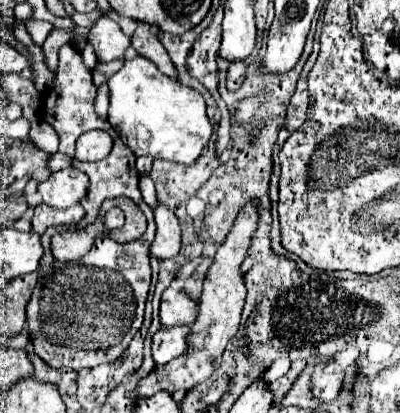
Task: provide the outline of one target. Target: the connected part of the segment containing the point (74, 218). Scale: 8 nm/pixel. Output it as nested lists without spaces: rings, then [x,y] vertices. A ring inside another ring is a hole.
[[[38,204],[34,208],[34,216],[32,216],[32,228],[38,234],[44,234],[46,228],[50,226],[68,226],[68,224],[78,224],[82,218],[86,216],[82,206],[74,206],[70,210],[58,210],[58,208],[50,208],[46,204]]]

